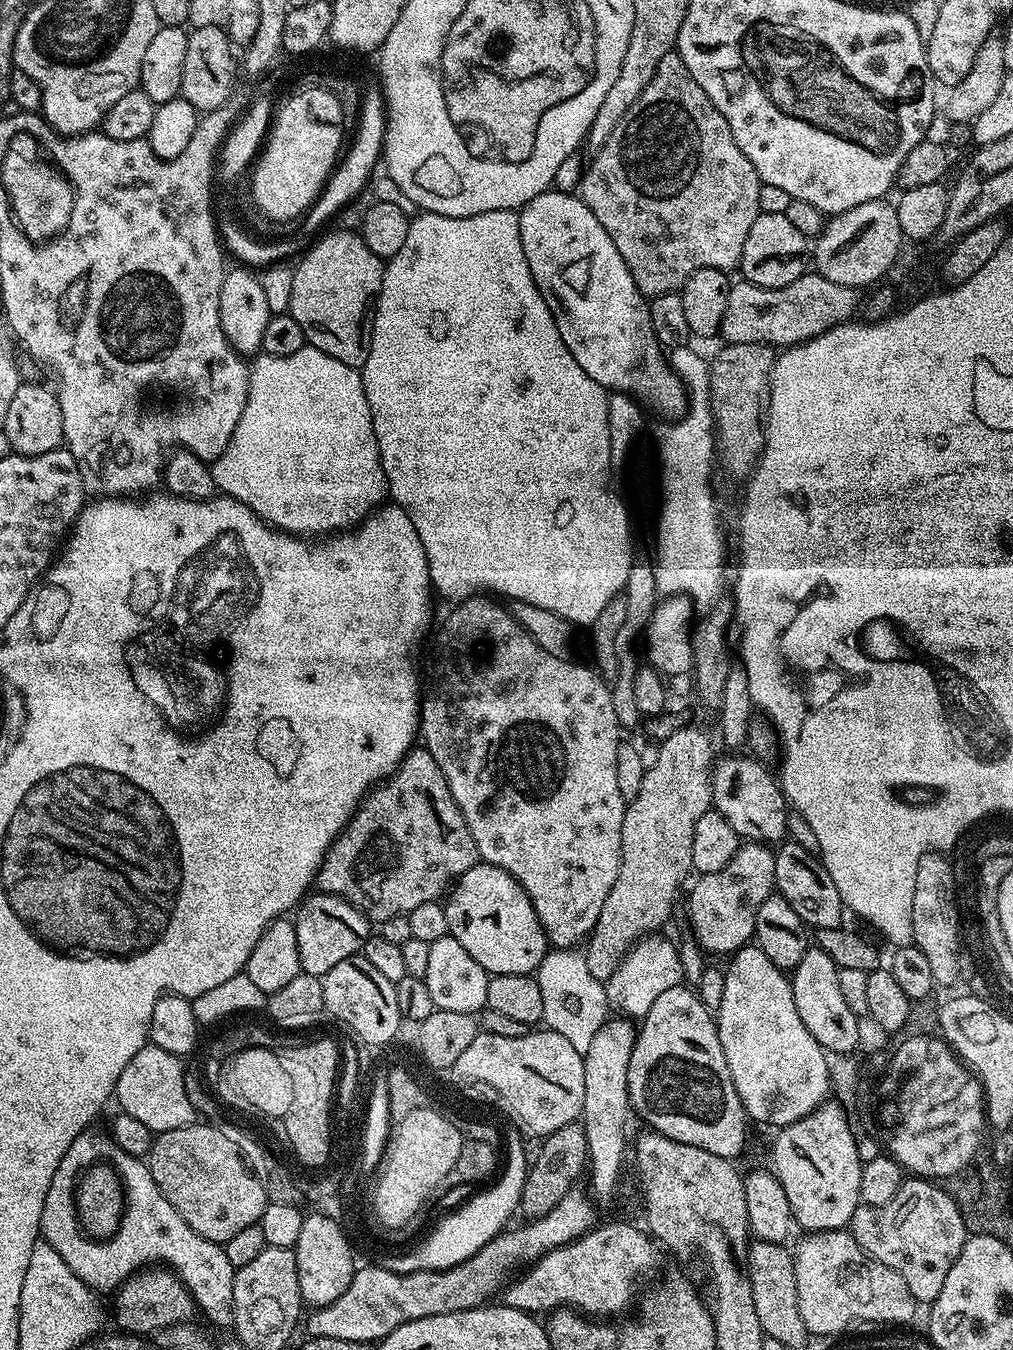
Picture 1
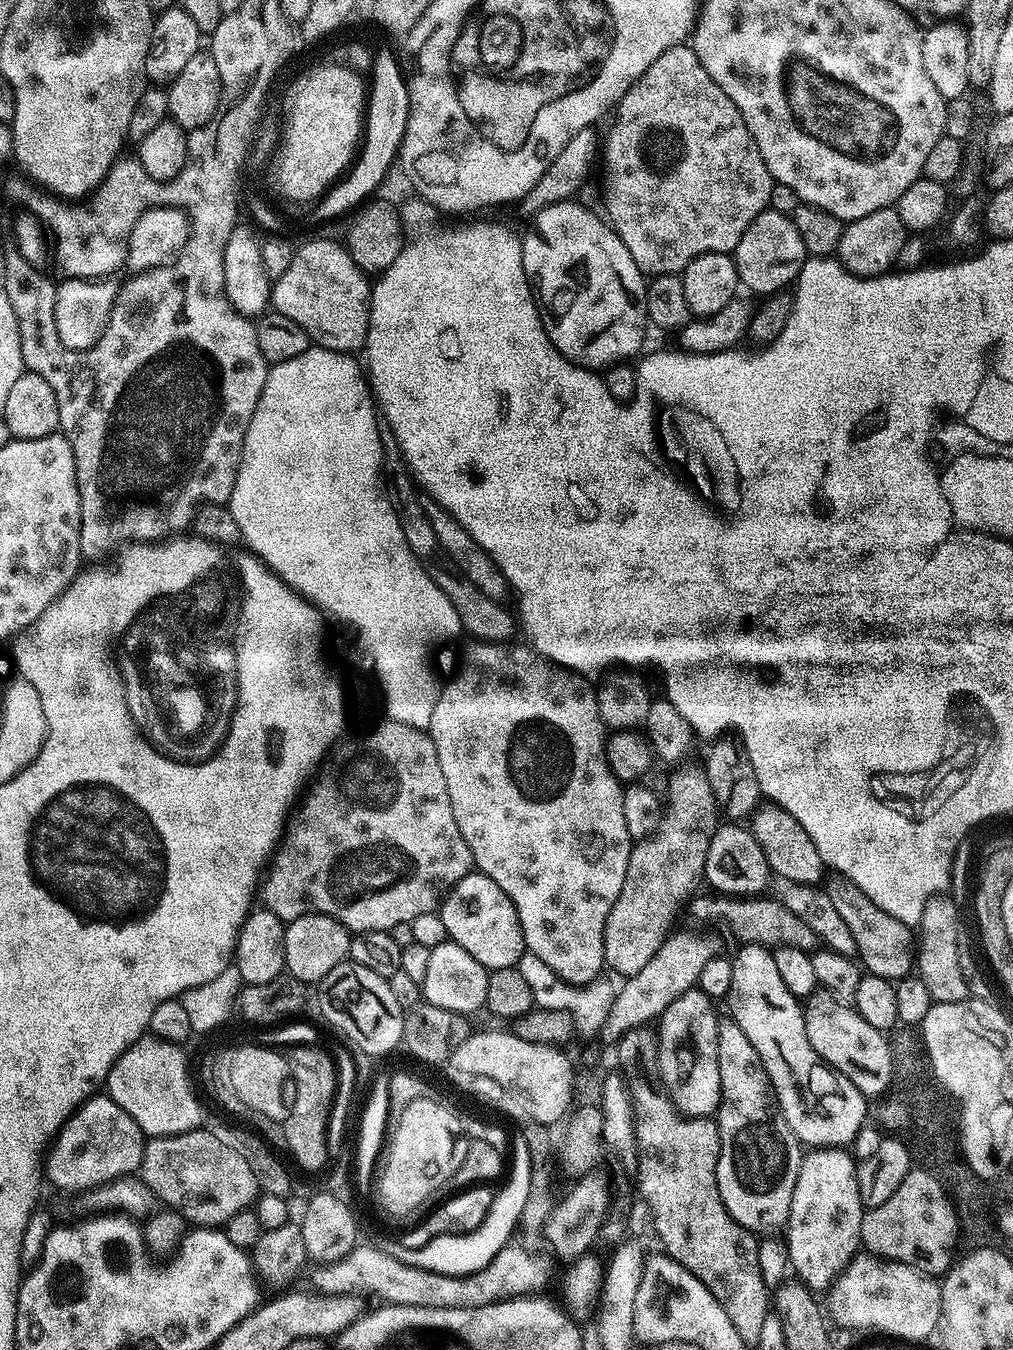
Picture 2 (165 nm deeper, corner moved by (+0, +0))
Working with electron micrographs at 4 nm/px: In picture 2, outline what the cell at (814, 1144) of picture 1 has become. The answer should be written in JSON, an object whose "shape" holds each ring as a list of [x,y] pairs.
{"shape":[[[843,1147],[818,1148],[803,1157],[798,1170],[786,1223],[788,1263],[800,1275],[799,1283],[813,1290],[827,1289],[861,1247],[860,1227],[866,1209],[858,1194],[857,1167]]]}

